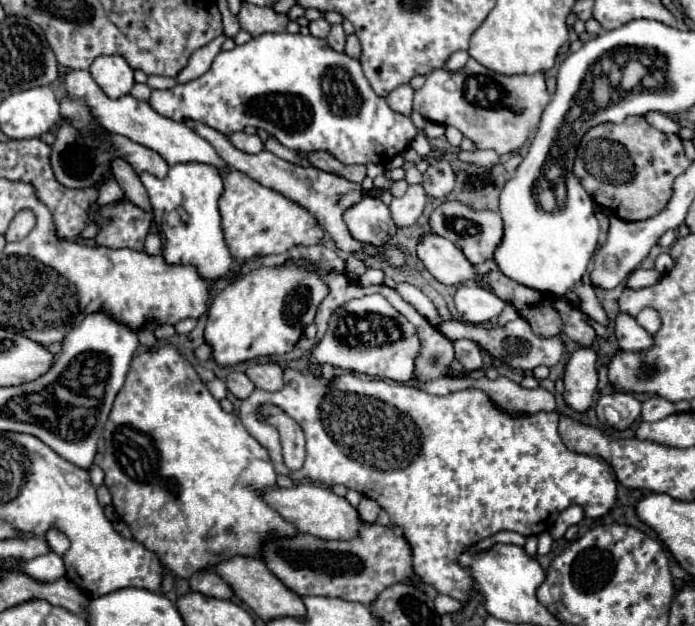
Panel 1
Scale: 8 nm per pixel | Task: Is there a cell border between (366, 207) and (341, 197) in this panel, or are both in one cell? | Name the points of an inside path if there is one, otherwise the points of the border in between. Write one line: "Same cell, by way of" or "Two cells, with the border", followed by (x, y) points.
Two cells, with the border (365, 194), (358, 203), (344, 209), (344, 223), (347, 225), (352, 237), (358, 241), (373, 246), (384, 246)

